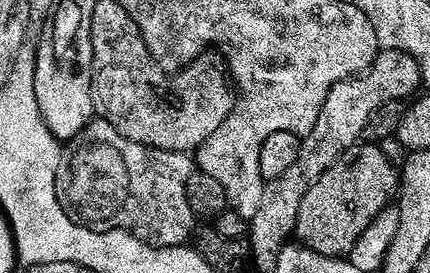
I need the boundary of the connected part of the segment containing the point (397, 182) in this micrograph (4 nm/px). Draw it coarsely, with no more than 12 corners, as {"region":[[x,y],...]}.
{"region":[[368,142],[301,202],[297,236],[322,256],[353,246],[401,192]]}

